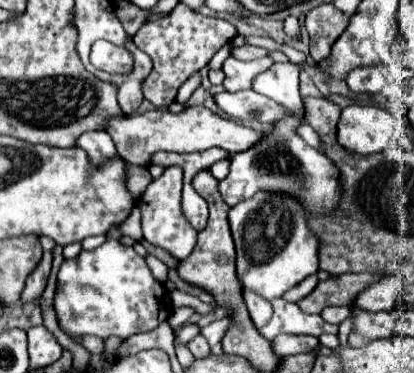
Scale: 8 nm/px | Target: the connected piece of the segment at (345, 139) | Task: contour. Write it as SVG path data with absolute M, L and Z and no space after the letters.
M349 105L341 111L337 141L353 153L371 155L385 151L393 135L395 117L379 107Z

